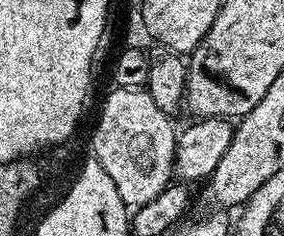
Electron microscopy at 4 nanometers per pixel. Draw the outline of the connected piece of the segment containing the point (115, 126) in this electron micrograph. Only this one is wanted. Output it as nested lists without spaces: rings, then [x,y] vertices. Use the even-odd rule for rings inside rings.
[[[112,88],[112,93],[103,101],[103,110],[99,113],[99,122],[95,125],[95,134],[91,137],[91,149],[94,160],[105,167],[105,175],[113,179],[117,195],[128,207],[138,207],[155,199],[167,186],[172,184],[175,171],[175,143],[177,129],[171,126],[172,118],[147,93],[146,88],[120,89]]]

